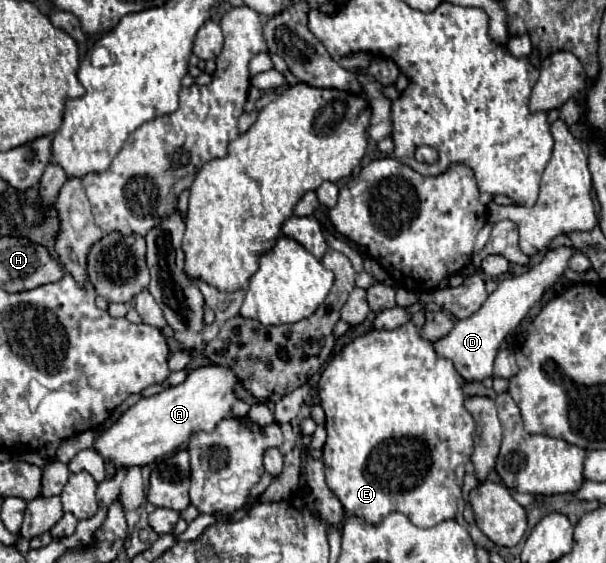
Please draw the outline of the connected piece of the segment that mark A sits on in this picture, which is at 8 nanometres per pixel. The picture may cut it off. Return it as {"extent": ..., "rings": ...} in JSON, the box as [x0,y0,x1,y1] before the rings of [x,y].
{"extent":[94,366,238,468],"rings":[[[202,366],[196,368],[188,374],[188,378],[172,388],[162,390],[156,396],[150,398],[142,398],[138,404],[134,404],[130,410],[124,412],[124,416],[120,416],[120,420],[116,424],[112,424],[108,430],[104,430],[96,440],[94,440],[94,448],[108,460],[112,460],[116,466],[122,468],[130,468],[130,466],[144,466],[150,464],[156,458],[162,458],[166,454],[176,452],[184,442],[188,442],[188,438],[196,432],[212,432],[220,420],[224,420],[230,412],[232,406],[236,402],[236,384],[238,384],[238,376],[234,376],[232,368],[226,366]]]}

